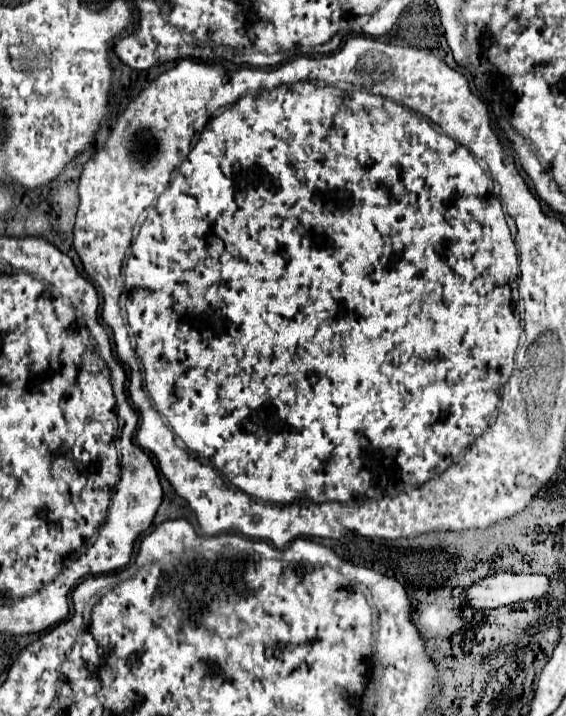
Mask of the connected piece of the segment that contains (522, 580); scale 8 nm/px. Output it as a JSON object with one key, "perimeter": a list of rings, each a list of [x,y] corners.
{"perimeter":[[[497,573],[483,581],[477,581],[467,591],[455,589],[455,595],[465,595],[469,605],[473,607],[493,609],[517,601],[539,599],[547,595],[547,591],[549,591],[549,579],[545,575]]]}

